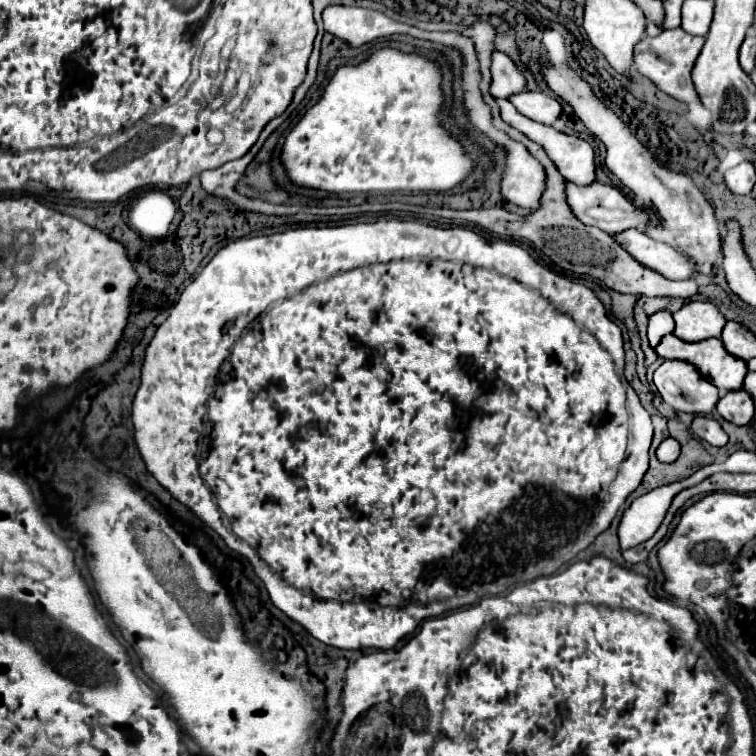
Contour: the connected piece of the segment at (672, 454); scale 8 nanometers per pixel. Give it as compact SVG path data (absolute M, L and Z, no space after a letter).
M666 438L658 450L656 450L656 456L660 462L674 462L678 456L680 456L680 444L674 440L674 438Z

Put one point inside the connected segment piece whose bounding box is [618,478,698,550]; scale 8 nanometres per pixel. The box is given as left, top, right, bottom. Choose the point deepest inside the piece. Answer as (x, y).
(639, 522)

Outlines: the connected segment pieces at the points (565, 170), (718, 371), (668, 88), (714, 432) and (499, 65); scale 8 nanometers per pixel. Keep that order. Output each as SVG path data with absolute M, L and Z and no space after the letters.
M496 100L498 106L500 106L500 114L506 122L510 122L516 130L524 132L530 140L538 142L540 146L544 146L544 150L548 152L548 156L552 156L554 164L558 166L558 170L562 172L564 178L568 178L570 182L578 184L578 186L588 186L596 180L596 164L594 164L594 150L592 146L578 138L578 136L572 136L572 134L564 134L564 132L558 132L554 130L552 126L546 126L546 124L540 124L540 122L534 122L534 120L528 120L526 116L522 116L512 104L510 100Z
M666 334L660 344L654 348L658 356L666 358L666 360L684 360L684 362L690 362L694 364L700 374L704 374L712 384L716 384L716 388L720 392L728 392L728 390L736 390L736 388L742 388L742 382L744 382L744 372L748 372L748 366L744 360L732 356L720 338L710 338L710 340L702 340L702 342L684 342L680 340L678 336L674 334Z
M674 28L674 30L664 30L660 36L656 38L644 38L638 46L636 46L636 68L638 72L642 72L644 76L648 76L662 92L670 94L672 98L680 100L680 102L700 102L694 82L692 82L692 68L694 62L700 54L704 46L704 38L700 36L692 36L688 32L684 32L682 28Z
M696 414L694 420L692 420L692 432L694 432L698 438L706 440L708 444L712 444L712 446L724 446L724 444L728 442L726 432L722 430L720 422L716 422L716 420L710 418L710 416Z
M496 52L492 56L492 86L490 92L494 98L508 98L526 90L526 78L514 64L510 56L504 52Z

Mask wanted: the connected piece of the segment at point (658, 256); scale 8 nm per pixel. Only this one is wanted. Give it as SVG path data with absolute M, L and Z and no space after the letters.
M638 230L622 232L620 236L616 236L616 240L620 240L620 244L624 244L624 248L628 248L632 256L636 256L636 260L648 264L650 268L656 268L656 272L660 272L662 276L668 276L672 280L688 280L696 274L696 266L690 258L676 252L670 244L658 242Z

